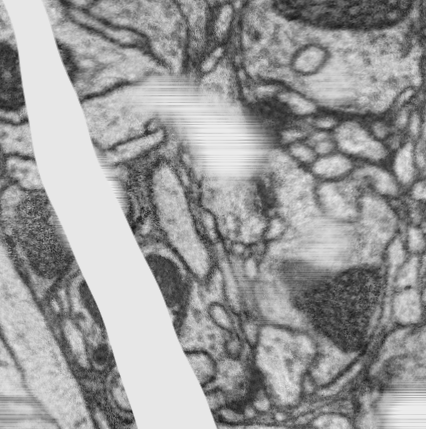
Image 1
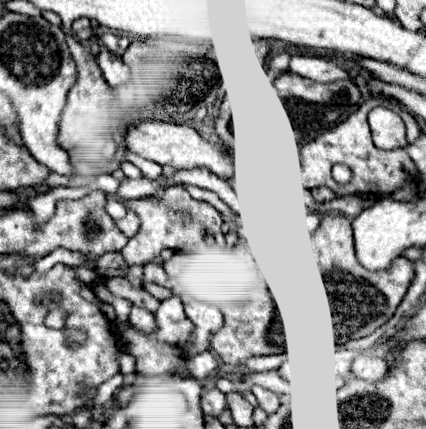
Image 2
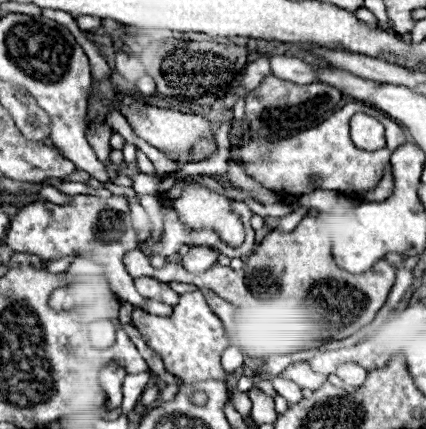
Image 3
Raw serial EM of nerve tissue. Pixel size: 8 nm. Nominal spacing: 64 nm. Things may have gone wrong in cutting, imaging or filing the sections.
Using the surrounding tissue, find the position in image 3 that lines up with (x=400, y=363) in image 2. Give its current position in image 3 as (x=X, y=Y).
(x=379, y=366)

